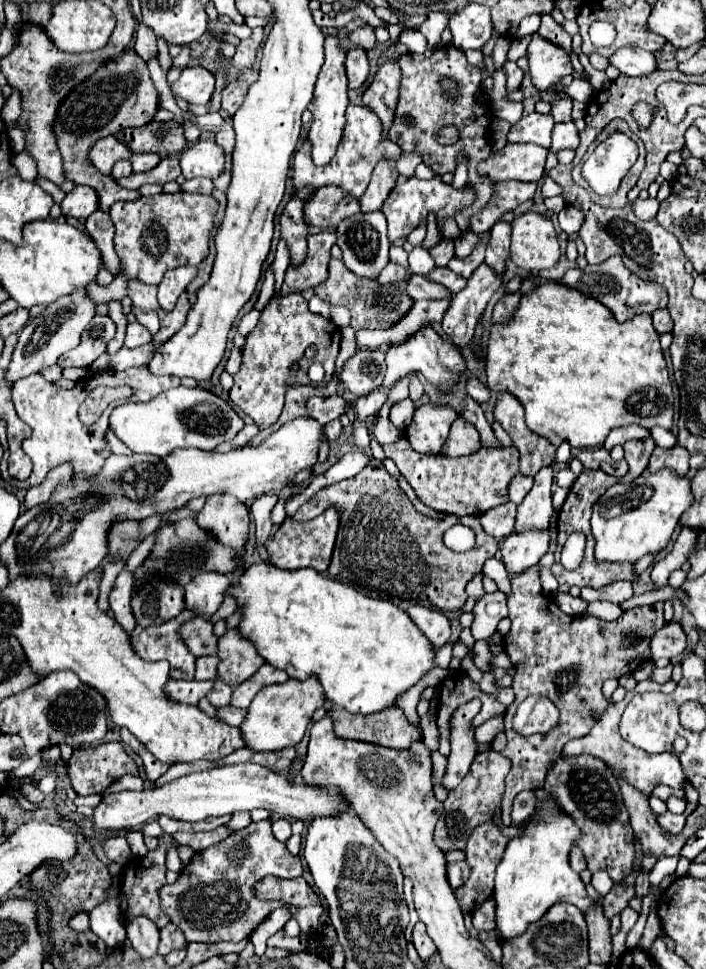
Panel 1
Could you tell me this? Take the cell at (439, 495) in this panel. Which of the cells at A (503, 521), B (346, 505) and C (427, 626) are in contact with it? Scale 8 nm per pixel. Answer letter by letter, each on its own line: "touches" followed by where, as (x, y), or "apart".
A: touches (493, 507)
B: touches (461, 516)
C: apart

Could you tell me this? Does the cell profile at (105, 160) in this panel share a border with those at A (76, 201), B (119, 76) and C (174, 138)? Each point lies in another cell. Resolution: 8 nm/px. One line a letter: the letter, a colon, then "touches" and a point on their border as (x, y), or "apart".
A: apart
B: touches (91, 160)
C: touches (124, 143)

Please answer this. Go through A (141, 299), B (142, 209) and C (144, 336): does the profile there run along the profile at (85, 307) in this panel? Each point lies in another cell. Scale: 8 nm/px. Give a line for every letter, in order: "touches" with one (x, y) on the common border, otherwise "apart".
A: apart
B: touches (88, 296)
C: apart

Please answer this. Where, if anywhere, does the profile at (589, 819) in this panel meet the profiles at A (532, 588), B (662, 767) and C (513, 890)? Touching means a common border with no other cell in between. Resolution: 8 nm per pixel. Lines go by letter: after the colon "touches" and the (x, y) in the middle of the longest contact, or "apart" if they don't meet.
A: touches (548, 768)
B: touches (589, 754)
C: touches (565, 812)

